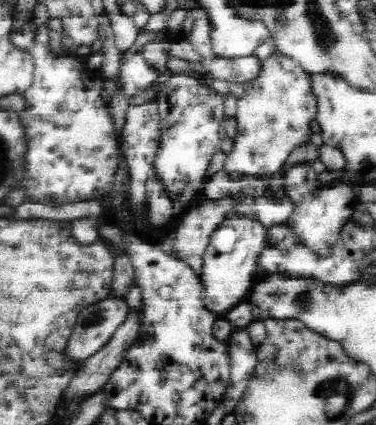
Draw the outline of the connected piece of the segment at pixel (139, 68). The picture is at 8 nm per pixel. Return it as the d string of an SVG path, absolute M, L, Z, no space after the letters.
M141 51L129 56L125 62L120 62L120 82L129 97L140 94L153 85L161 74L163 72L160 72L160 68L149 64Z

